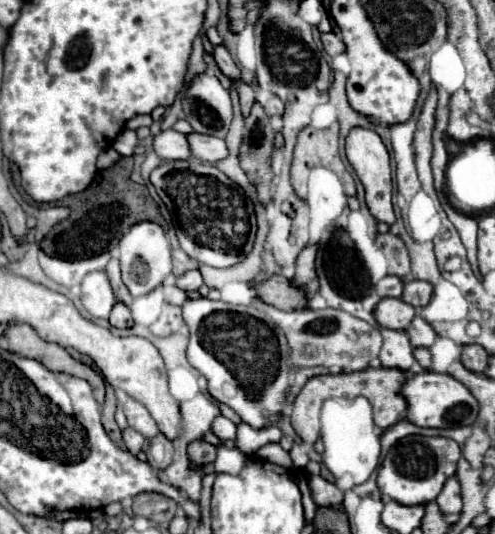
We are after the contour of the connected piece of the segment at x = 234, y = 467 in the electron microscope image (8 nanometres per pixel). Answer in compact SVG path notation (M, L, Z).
M219 447L217 449L217 459L213 463L215 473L229 473L229 475L237 475L247 463L247 455L241 453L239 449L227 449L227 447Z

